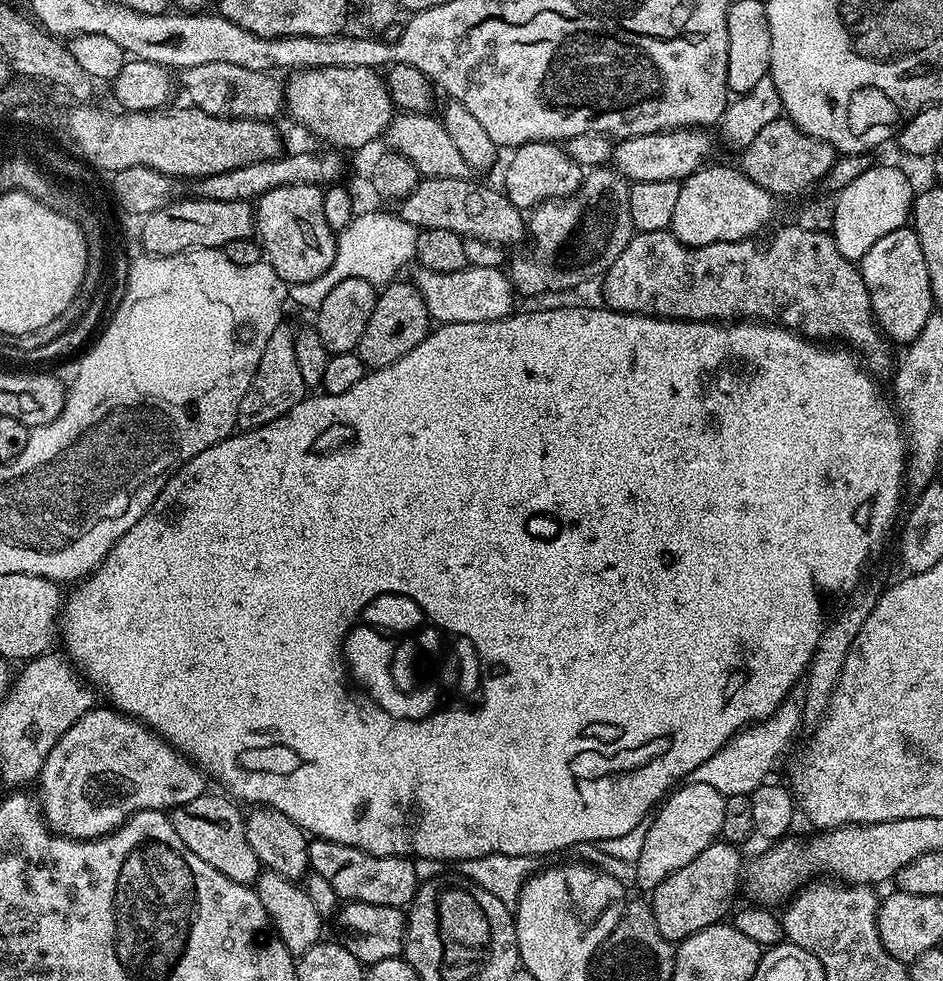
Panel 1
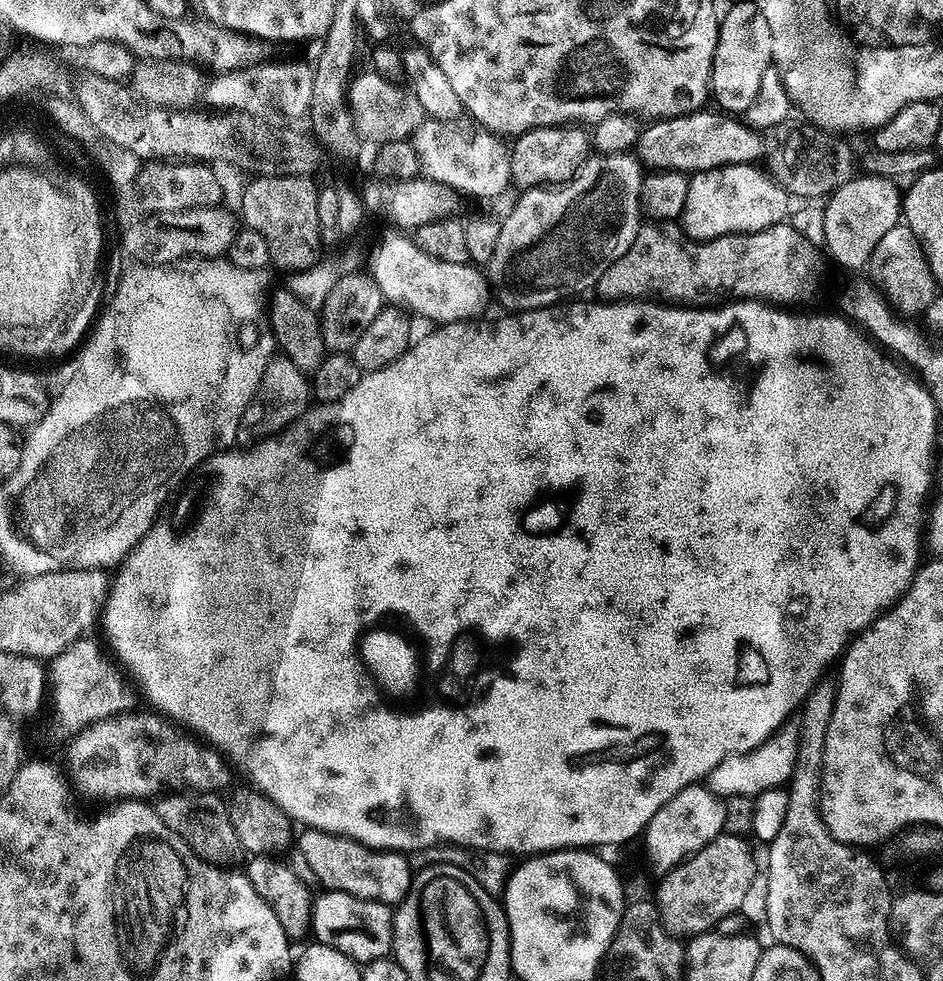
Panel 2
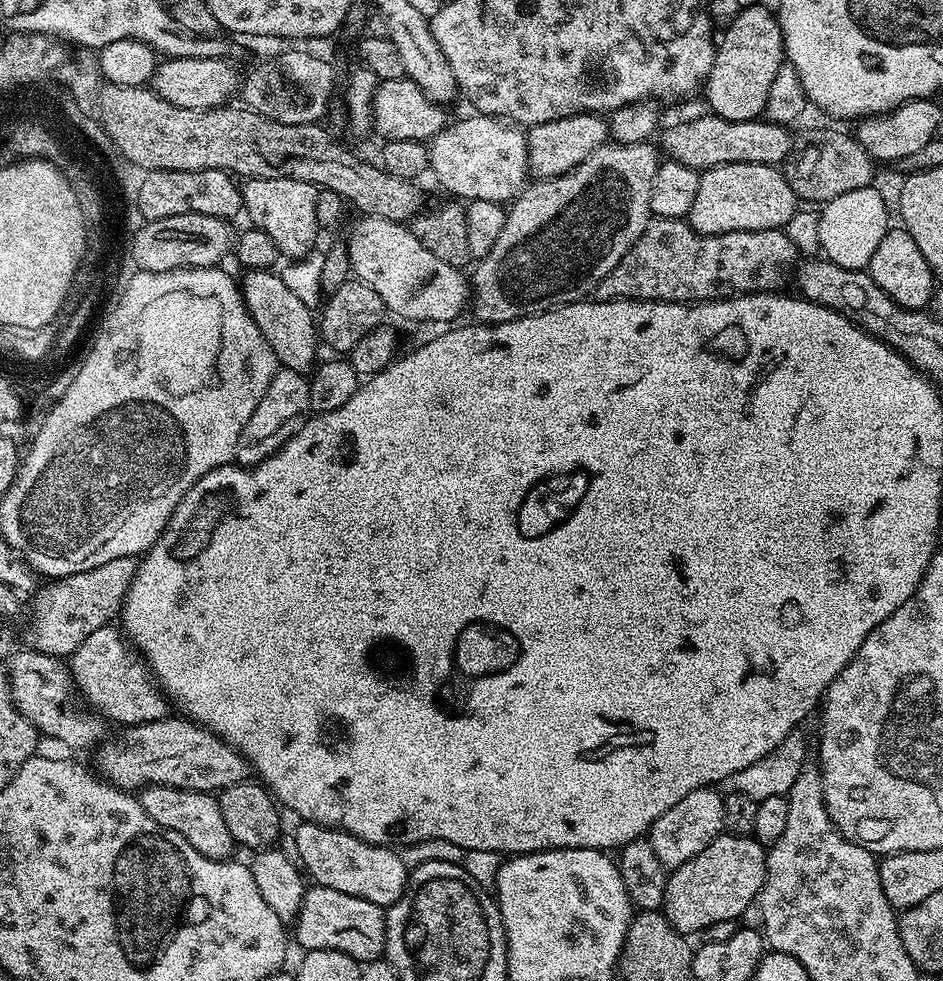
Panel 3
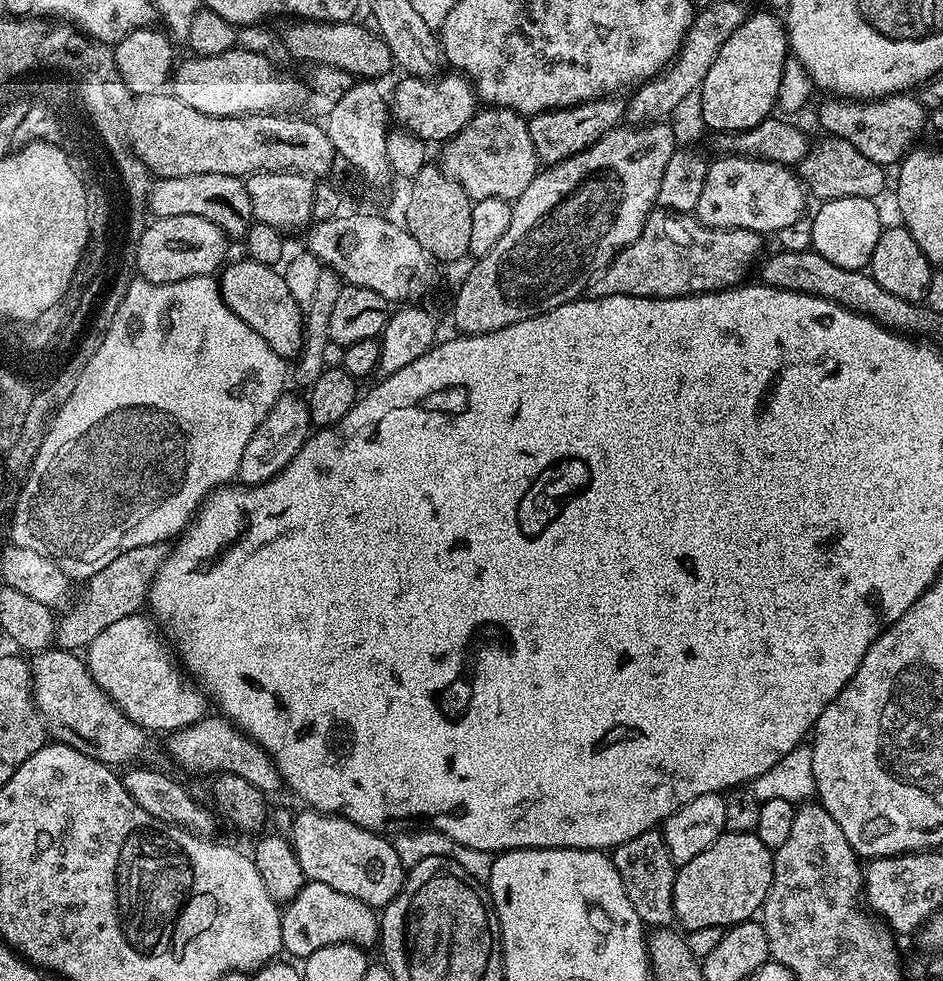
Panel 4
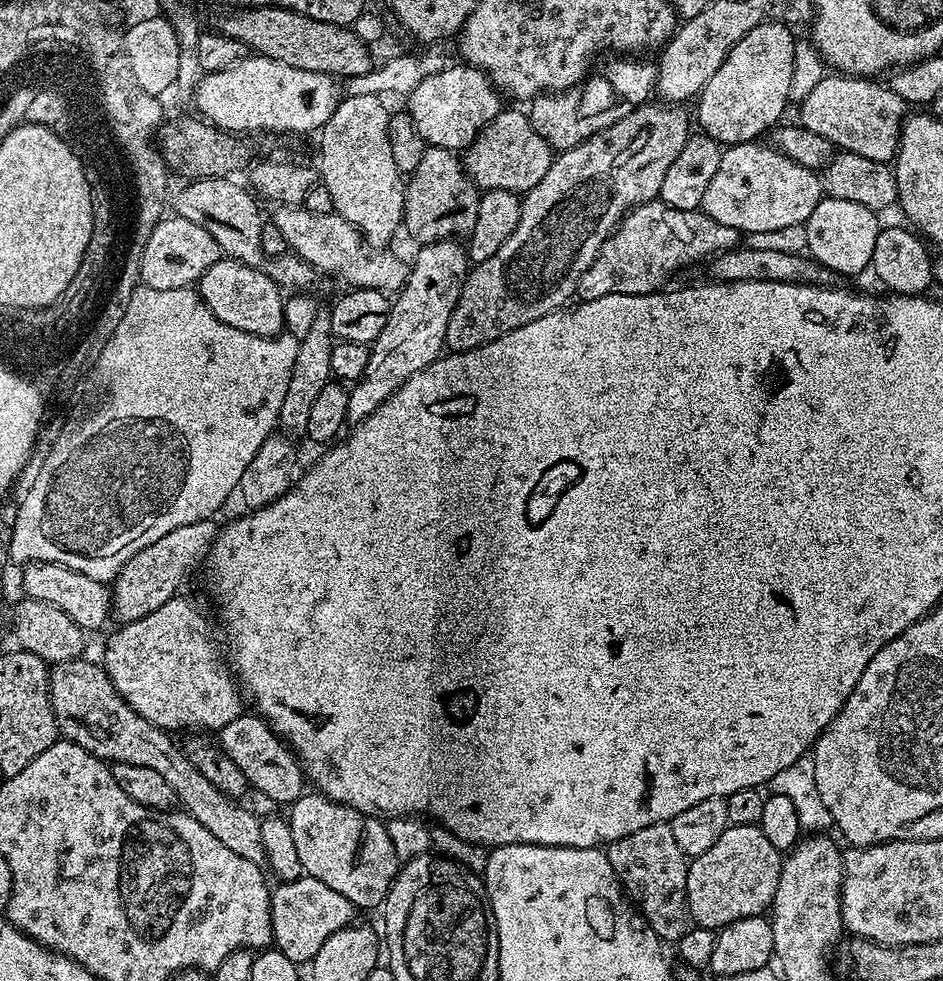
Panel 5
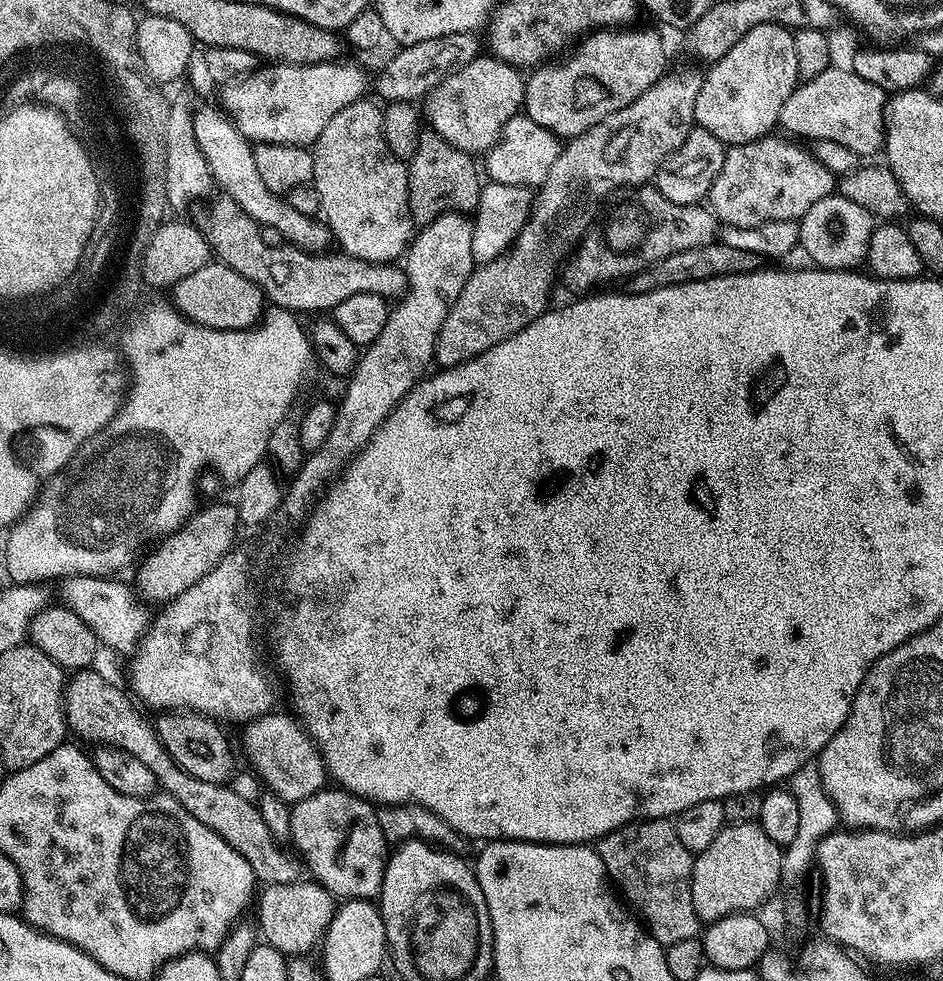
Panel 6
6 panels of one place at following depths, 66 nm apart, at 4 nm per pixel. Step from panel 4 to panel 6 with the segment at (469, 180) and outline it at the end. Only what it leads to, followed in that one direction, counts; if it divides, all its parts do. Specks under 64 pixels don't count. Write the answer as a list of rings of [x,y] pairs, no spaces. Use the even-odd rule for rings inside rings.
[[[517,114],[506,122],[496,144],[488,149],[482,160],[482,168],[487,179],[493,184],[505,184],[506,186],[522,186],[535,189],[550,174],[550,166],[558,162],[562,147],[561,137],[555,136],[546,126],[538,126],[530,117]]]

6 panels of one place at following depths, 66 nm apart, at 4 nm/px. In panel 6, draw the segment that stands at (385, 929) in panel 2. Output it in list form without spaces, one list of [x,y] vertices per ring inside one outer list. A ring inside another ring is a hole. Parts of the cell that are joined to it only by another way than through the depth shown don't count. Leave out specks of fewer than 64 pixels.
[[[301,878],[293,882],[293,884],[269,884],[267,887],[263,889],[259,893],[258,896],[258,904],[260,900],[260,924],[258,923],[258,932],[259,935],[262,937],[263,943],[269,944],[270,946],[274,946],[274,950],[278,950],[282,953],[286,958],[293,958],[293,957],[307,957],[309,955],[311,948],[321,943],[324,939],[324,932],[330,926],[330,922],[332,921],[332,915],[336,913],[338,904],[337,901],[334,899],[332,893],[327,892],[325,888],[321,884],[317,884],[313,882],[311,879],[308,878]]]

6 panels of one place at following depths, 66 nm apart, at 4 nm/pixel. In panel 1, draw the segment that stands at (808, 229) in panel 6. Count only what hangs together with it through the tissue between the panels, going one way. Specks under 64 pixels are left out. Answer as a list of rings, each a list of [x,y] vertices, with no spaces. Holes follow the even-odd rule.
[[[877,163],[866,174],[858,174],[840,192],[835,193],[834,222],[831,235],[838,250],[848,260],[858,262],[890,230],[898,230],[909,223],[914,203],[914,191],[908,176],[892,164]]]

